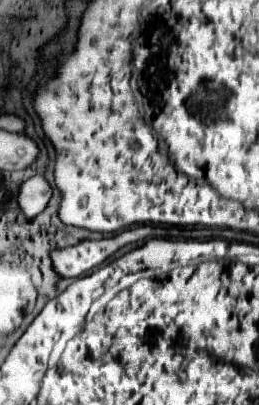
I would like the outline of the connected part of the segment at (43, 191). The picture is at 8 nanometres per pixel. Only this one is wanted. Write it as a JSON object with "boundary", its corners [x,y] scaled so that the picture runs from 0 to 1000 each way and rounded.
{"boundary":[[[135,432],[89,452],[73,506],[89,526],[120,541],[143,536],[158,521],[174,521],[174,511],[197,496],[197,481],[205,481],[205,462],[189,457],[189,447],[166,432]]]}

